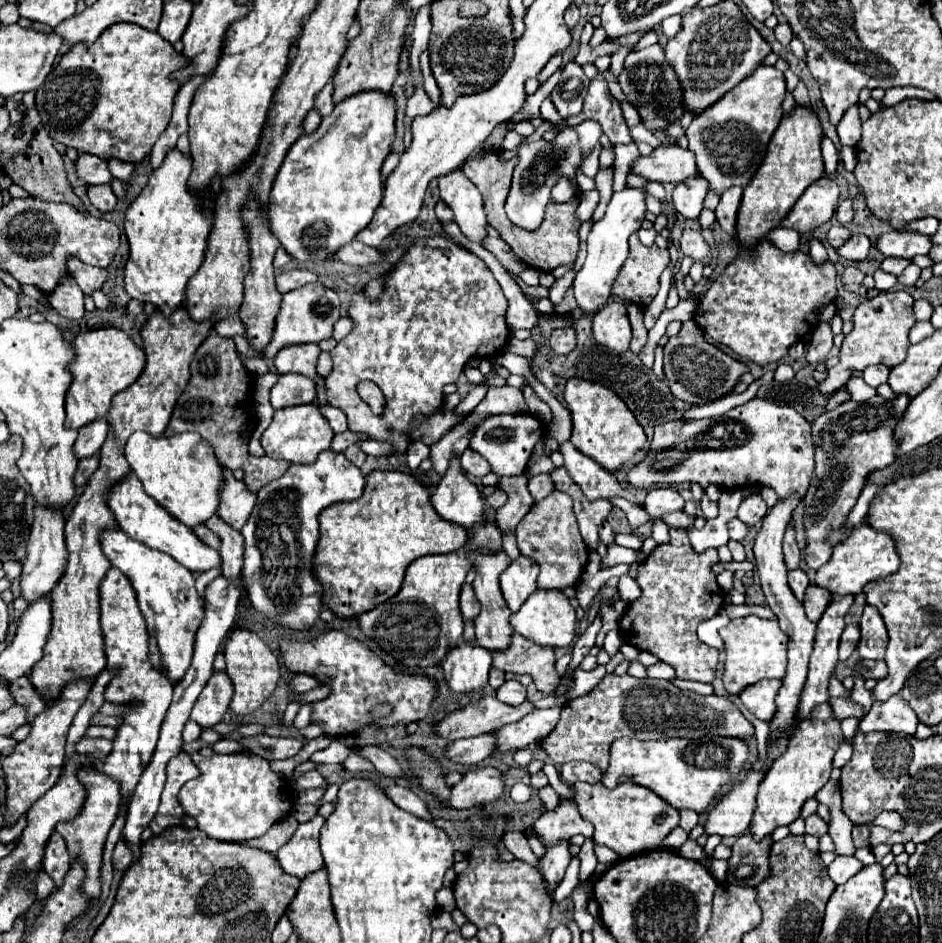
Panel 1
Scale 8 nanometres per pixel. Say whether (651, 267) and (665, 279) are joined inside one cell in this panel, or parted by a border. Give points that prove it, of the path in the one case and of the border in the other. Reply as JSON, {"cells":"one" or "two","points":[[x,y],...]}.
{"cells":"two","points":[[642,307],[647,306],[657,295],[660,288],[660,277],[664,270],[667,268],[670,260]]}

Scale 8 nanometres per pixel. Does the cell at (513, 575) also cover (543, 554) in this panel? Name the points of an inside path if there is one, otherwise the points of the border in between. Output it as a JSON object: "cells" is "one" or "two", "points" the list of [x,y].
{"cells":"two","points":[[520,554],[526,555],[527,557],[534,559],[539,564],[540,573],[537,577],[537,589]]}

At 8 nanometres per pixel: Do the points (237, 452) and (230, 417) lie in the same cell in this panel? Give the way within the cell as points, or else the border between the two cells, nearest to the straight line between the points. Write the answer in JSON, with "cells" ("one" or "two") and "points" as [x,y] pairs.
{"cells":"one","points":[[227,435]]}

